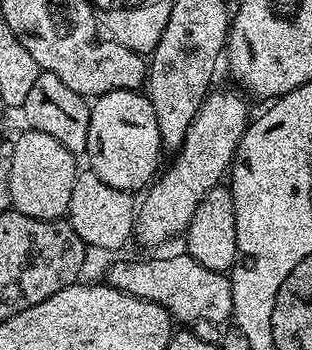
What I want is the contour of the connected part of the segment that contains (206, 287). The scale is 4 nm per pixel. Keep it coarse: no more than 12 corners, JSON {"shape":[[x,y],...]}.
{"shape":[[185,251],[114,265],[108,283],[178,323],[225,326],[229,276]]}

